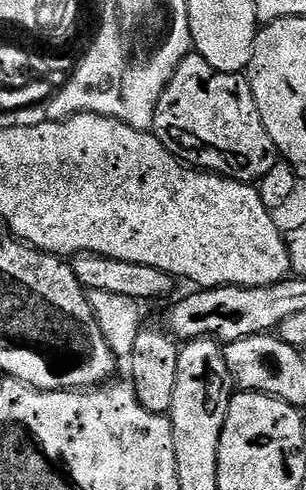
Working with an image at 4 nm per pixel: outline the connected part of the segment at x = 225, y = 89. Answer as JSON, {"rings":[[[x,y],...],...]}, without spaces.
{"rings":[[[195,51],[182,58],[170,83],[162,91],[154,111],[152,129],[177,161],[232,181],[259,183],[278,163],[276,144],[274,139],[270,139],[270,131],[266,131],[266,123],[262,123],[262,115],[258,115],[258,103],[254,99],[254,91],[250,91],[247,76],[218,71]]]}

